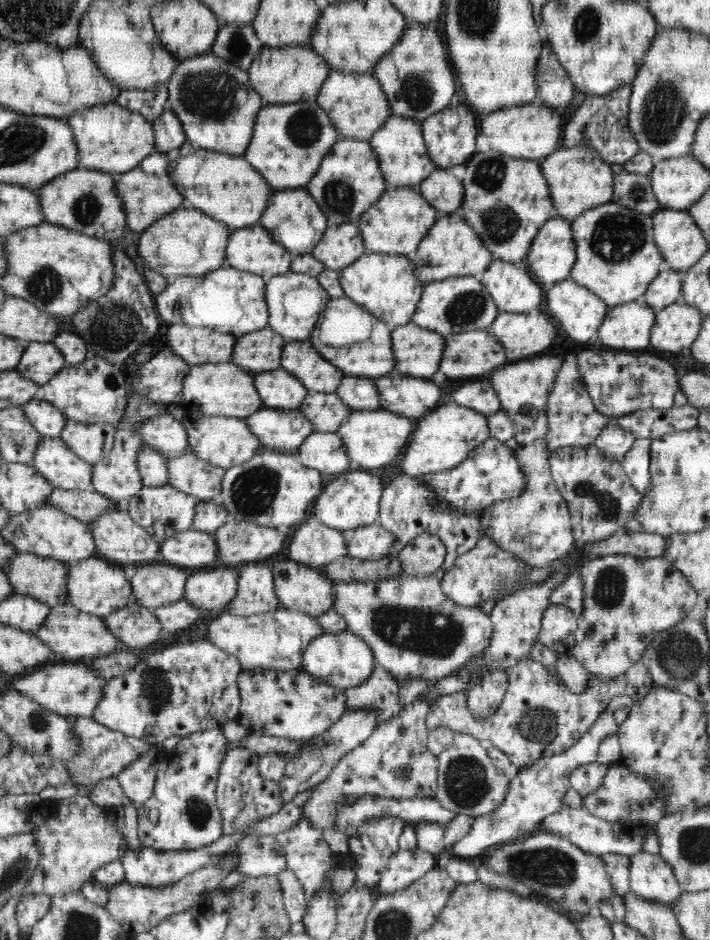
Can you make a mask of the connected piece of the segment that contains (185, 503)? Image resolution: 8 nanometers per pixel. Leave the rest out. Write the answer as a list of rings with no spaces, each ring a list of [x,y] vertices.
[[[170,483],[160,487],[143,486],[125,503],[125,510],[141,528],[153,536],[158,544],[168,538],[193,529],[195,508],[198,501],[195,496],[183,493]]]

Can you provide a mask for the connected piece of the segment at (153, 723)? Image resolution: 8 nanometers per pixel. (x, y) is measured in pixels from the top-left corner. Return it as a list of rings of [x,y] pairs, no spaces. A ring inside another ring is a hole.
[[[210,641],[174,644],[174,648],[164,652],[143,656],[133,670],[107,680],[92,718],[112,730],[144,739],[154,746],[170,737],[186,737],[221,727],[238,717],[240,672],[242,667],[238,659]]]

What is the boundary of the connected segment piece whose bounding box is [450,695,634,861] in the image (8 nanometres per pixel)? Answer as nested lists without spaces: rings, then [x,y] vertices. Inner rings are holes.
[[[626,695],[611,698],[606,708],[576,744],[560,754],[540,758],[532,766],[526,766],[526,768],[520,768],[510,773],[510,780],[507,780],[506,784],[508,793],[505,802],[500,804],[494,812],[472,819],[469,832],[454,843],[450,850],[454,857],[466,861],[474,860],[482,854],[488,853],[490,846],[500,846],[500,844],[523,840],[525,836],[529,837],[532,834],[532,830],[538,826],[542,818],[560,812],[564,807],[562,804],[564,796],[568,792],[568,788],[571,787],[570,776],[573,770],[576,770],[578,766],[596,762],[600,742],[607,736],[617,734],[619,729],[614,712],[622,706],[631,706],[633,702],[634,700]]]

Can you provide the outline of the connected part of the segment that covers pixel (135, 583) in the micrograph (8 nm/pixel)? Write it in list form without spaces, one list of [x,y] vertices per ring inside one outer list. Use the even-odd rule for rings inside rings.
[[[155,561],[137,566],[130,578],[134,600],[147,609],[168,606],[185,599],[185,585],[189,578],[186,568]]]

